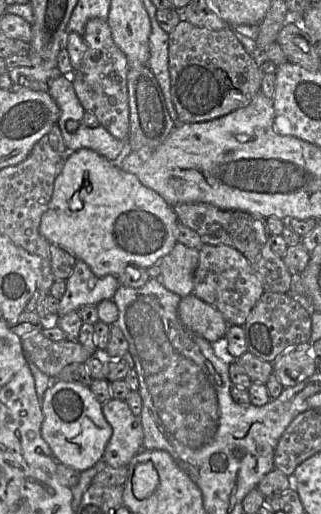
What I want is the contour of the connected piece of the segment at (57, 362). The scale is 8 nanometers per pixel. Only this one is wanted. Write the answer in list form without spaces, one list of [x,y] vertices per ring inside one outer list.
[[[41,331],[21,338],[23,353],[28,362],[33,363],[39,370],[50,378],[56,378],[61,370],[72,363],[85,363],[95,355],[95,351],[89,351],[78,340],[52,341]]]

